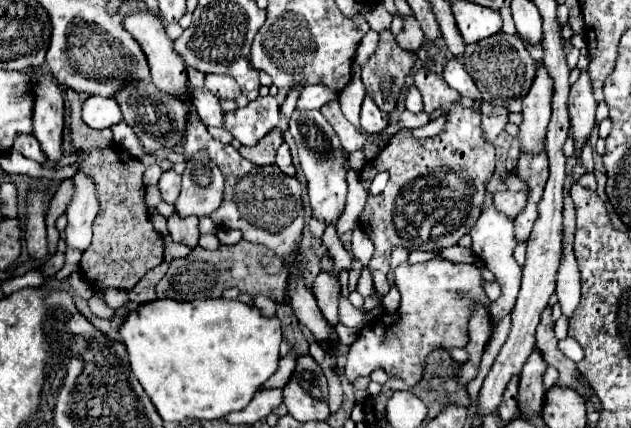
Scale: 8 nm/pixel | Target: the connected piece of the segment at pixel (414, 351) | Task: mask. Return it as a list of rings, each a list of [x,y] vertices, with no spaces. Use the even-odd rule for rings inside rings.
[[[440,258],[420,264],[404,262],[394,270],[394,282],[402,296],[400,308],[392,316],[378,316],[374,324],[364,328],[358,340],[350,346],[344,366],[348,382],[354,382],[358,376],[370,376],[376,368],[384,368],[390,376],[398,376],[406,384],[416,384],[422,376],[426,356],[436,346],[466,346],[470,304],[482,302],[486,308],[490,306],[482,288],[480,270],[474,264],[452,264],[450,260]]]

